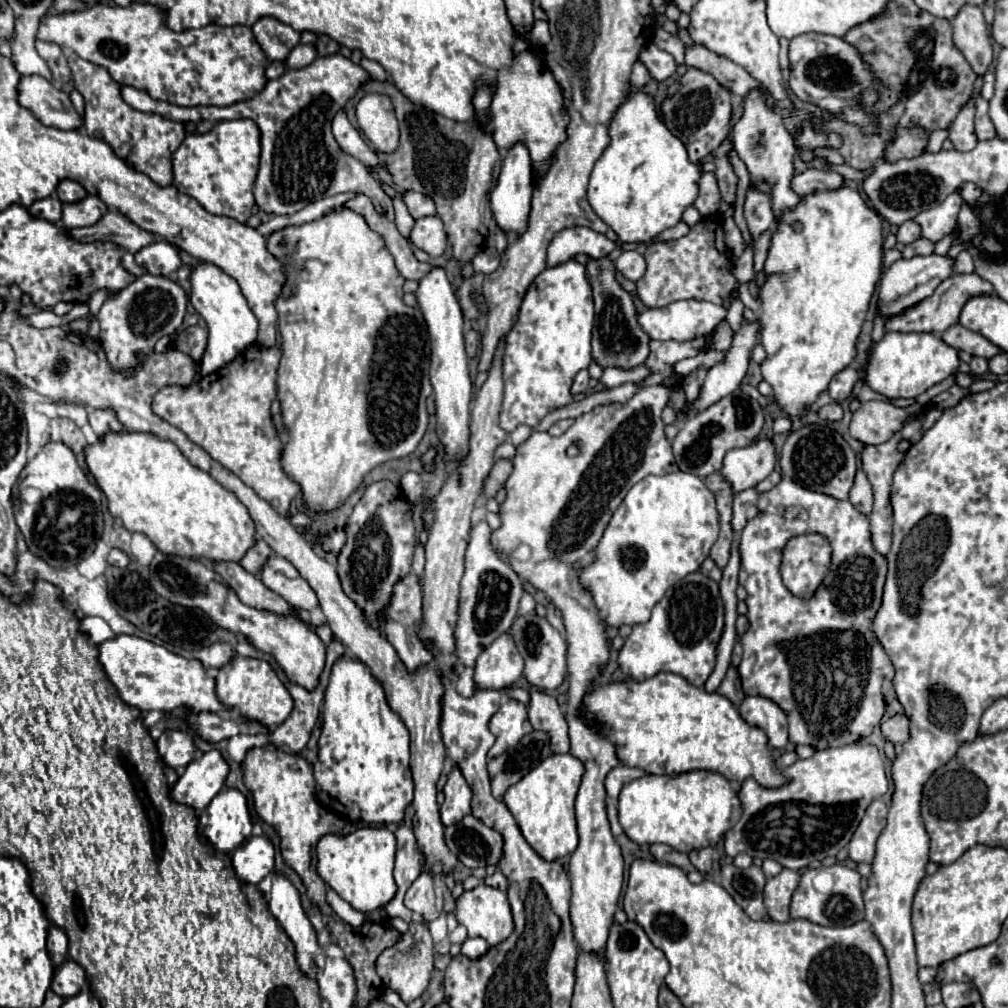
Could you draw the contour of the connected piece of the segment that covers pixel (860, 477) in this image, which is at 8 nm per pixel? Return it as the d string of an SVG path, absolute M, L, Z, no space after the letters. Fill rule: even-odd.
M862 470L856 472L856 480L854 480L854 486L850 490L850 502L862 514L872 512L872 486L870 486L870 482Z

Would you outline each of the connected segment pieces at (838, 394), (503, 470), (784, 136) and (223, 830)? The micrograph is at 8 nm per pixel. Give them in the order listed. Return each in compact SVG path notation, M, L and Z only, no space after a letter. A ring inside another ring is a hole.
M844 368L842 372L838 372L832 378L830 388L828 388L832 400L846 400L850 396L856 380L858 380L858 372L854 368Z
M496 460L494 468L490 472L490 478L486 480L486 486L484 486L484 498L486 500L496 496L496 492L506 484L510 472L512 472L512 462L510 460Z
M748 92L748 96L742 100L742 104L744 104L744 116L732 128L734 148L740 156L740 160L748 166L748 172L754 182L758 182L758 180L772 182L772 186L774 186L772 210L774 210L774 216L778 218L784 210L788 210L800 202L800 196L790 190L790 180L794 174L792 158L796 156L798 150L794 146L792 136L786 132L782 118L764 104L762 92Z
M224 788L200 816L204 836L224 854L230 854L252 834L248 802L240 790Z

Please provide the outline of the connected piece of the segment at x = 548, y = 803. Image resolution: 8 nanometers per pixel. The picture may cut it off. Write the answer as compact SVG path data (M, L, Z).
M552 754L530 770L520 782L508 788L504 802L514 814L526 842L544 858L558 860L566 854L572 854L578 846L576 818L574 818L574 800L578 794L578 784L582 782L586 768L572 754Z

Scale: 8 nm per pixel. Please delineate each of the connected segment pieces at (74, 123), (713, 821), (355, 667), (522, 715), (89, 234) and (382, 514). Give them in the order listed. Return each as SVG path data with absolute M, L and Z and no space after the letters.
M22 76L18 90L18 102L28 108L42 124L60 130L78 130L82 126L84 120L74 110L70 96L46 78Z
M696 770L696 772L680 774L676 778L648 774L622 788L620 798L618 798L618 816L620 816L620 824L626 832L626 836L632 842L636 842L636 844L662 842L662 844L668 844L670 848L674 848L676 852L690 854L694 850L716 846L724 838L724 834L738 822L738 816L742 816L742 802L738 800L738 794L730 786L730 782L724 776L720 776L718 772Z
M350 656L336 660L324 698L324 724L318 740L318 760L314 764L316 796L336 816L368 826L398 824L404 818L408 804L414 798L414 780L410 776L410 736L402 720L390 710L380 682L370 674L370 668Z
M504 700L500 710L490 718L490 730L496 736L496 744L490 748L488 758L496 758L508 748L514 748L520 738L532 730L526 706L516 700Z
M108 212L94 226L72 228L70 234L80 242L94 242L94 240L116 242L132 254L136 254L138 250L142 250L158 240L152 232L138 228L134 222L130 222L126 216L122 216L118 212Z
M388 480L366 488L360 502L354 506L348 522L348 542L338 556L338 576L344 592L364 610L366 618L380 626L378 614L390 600L392 586L398 578L410 572L414 554L414 524L412 504L408 504L400 486Z

